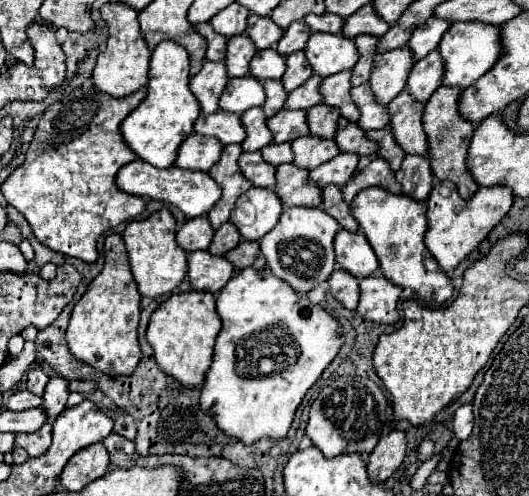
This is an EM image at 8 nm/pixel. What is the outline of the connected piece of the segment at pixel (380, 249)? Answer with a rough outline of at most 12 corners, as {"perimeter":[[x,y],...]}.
{"perimeter":[[362,190],[350,210],[382,274],[428,304],[452,280],[424,246],[424,202]]}

